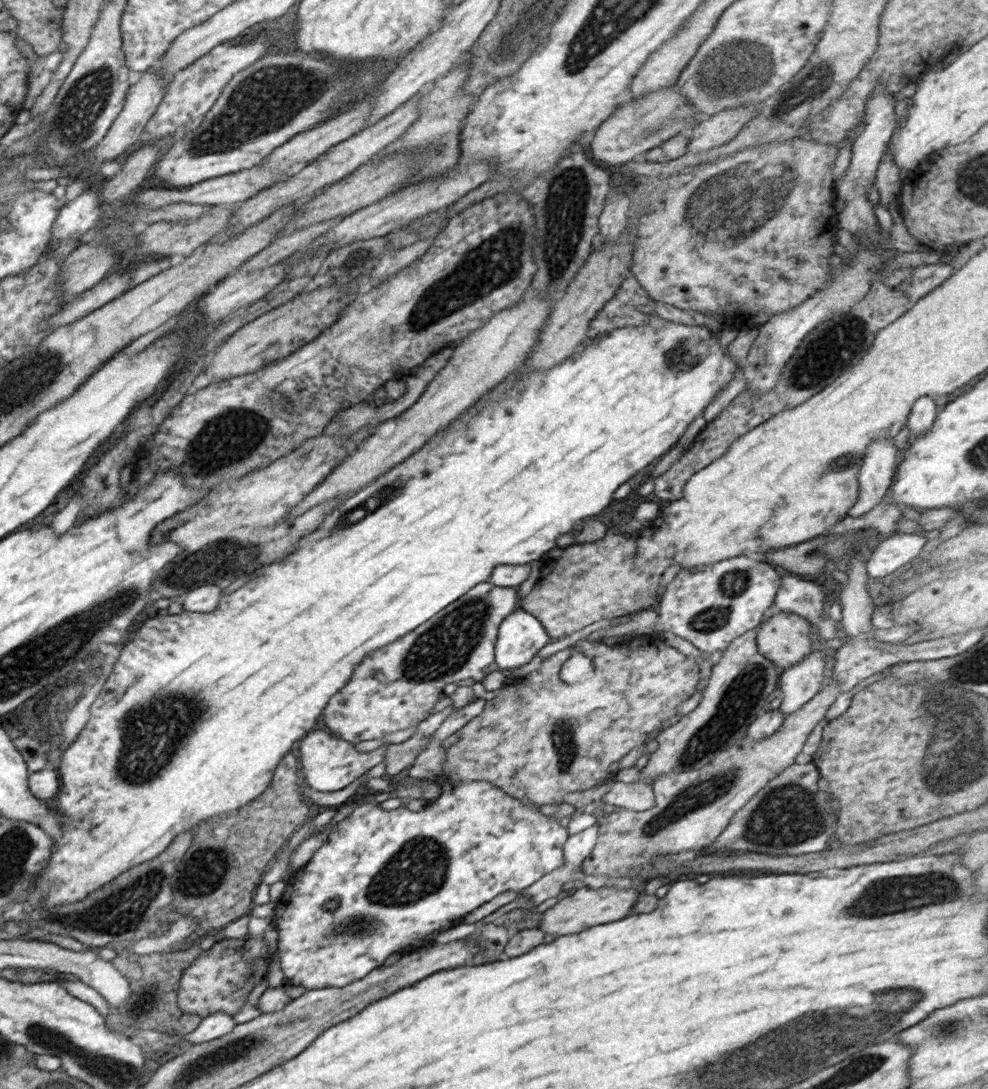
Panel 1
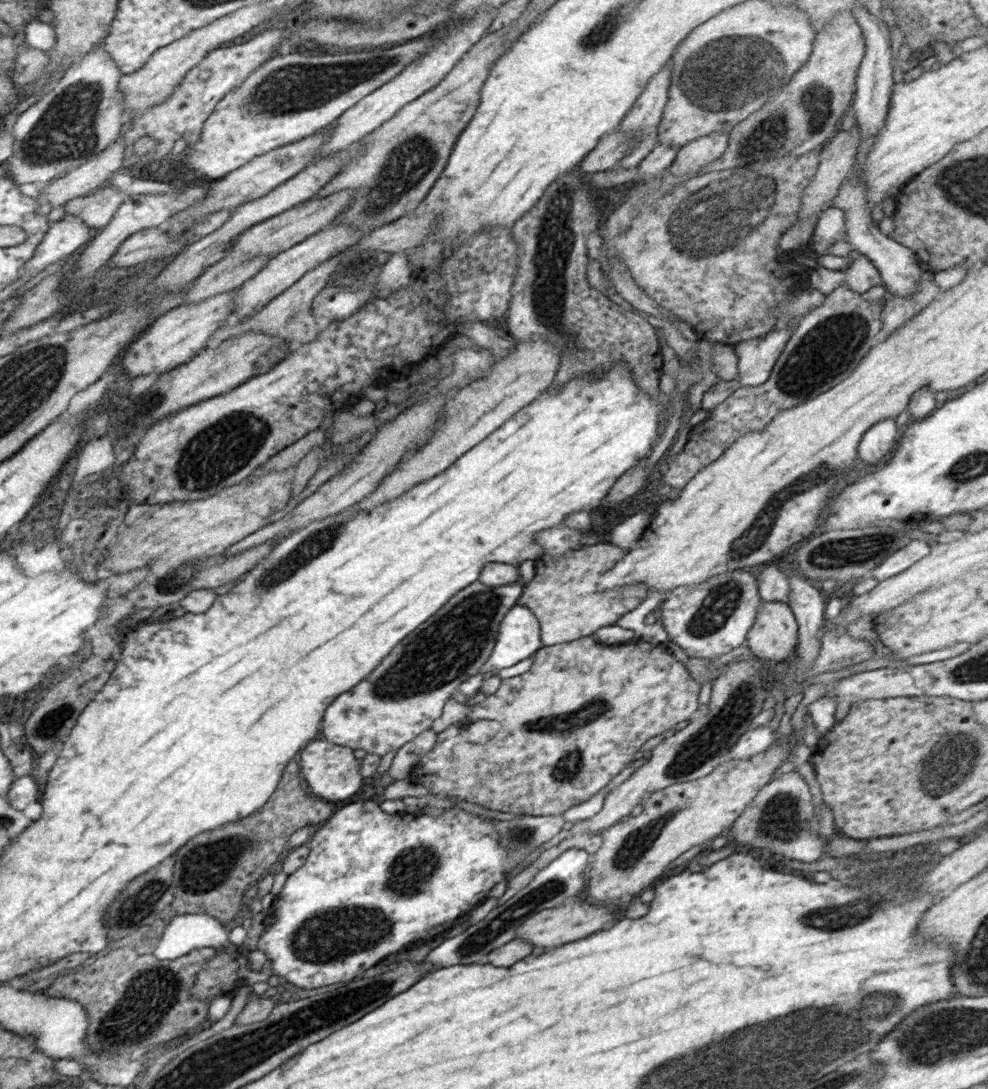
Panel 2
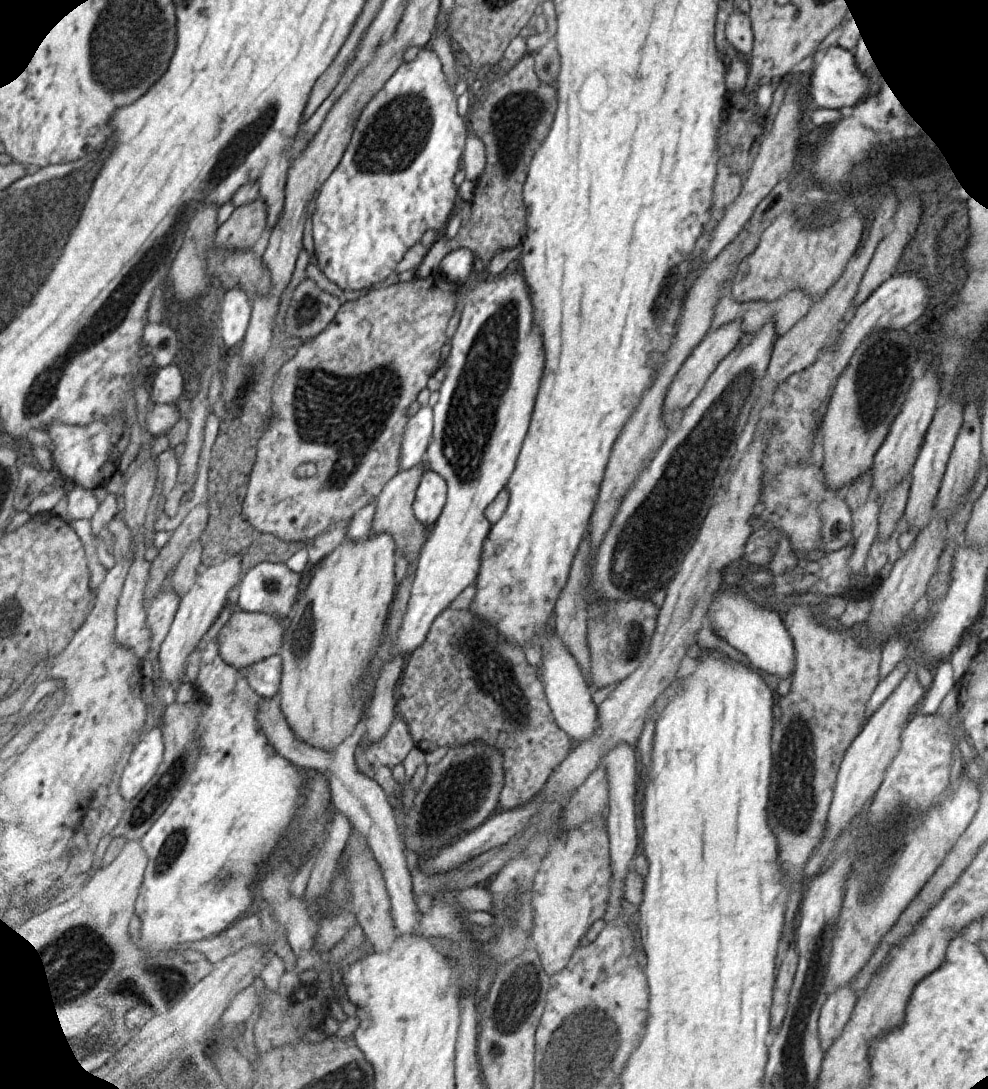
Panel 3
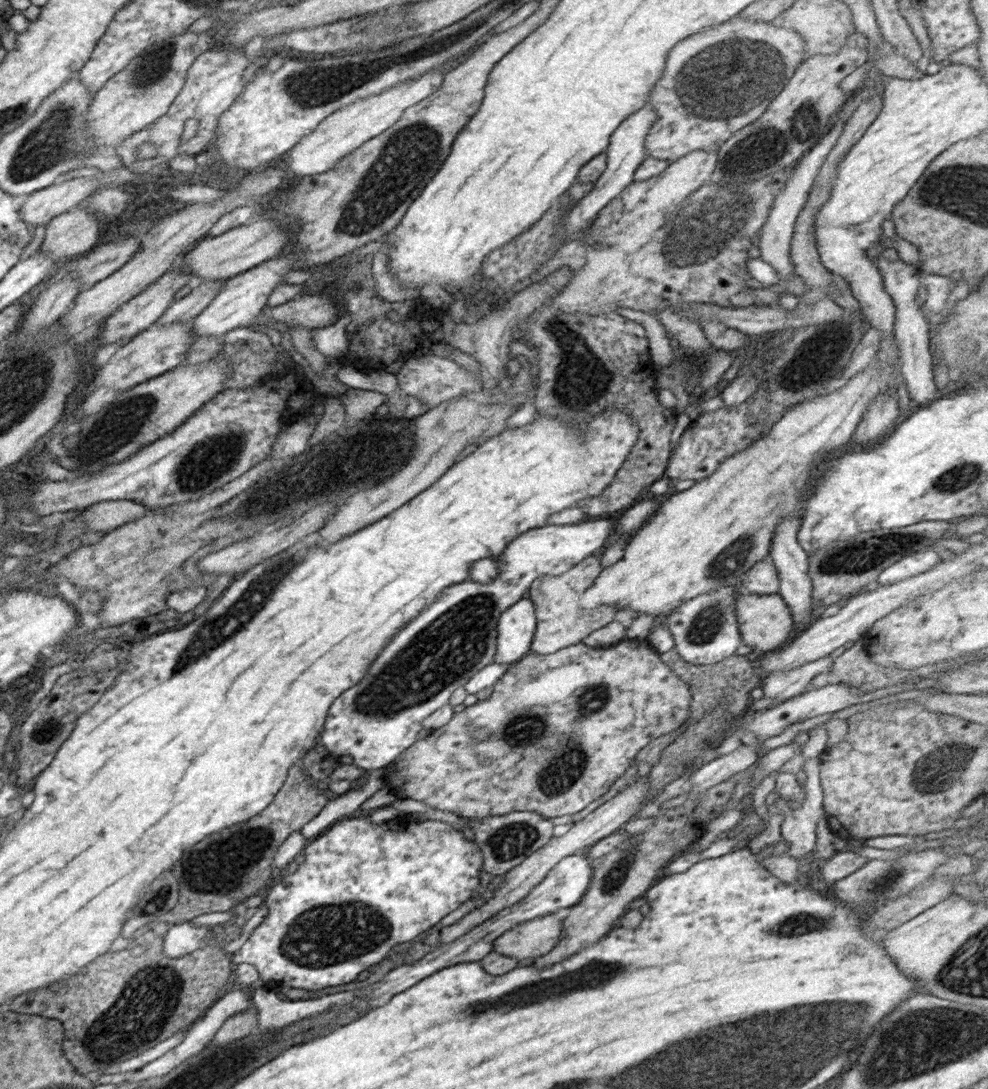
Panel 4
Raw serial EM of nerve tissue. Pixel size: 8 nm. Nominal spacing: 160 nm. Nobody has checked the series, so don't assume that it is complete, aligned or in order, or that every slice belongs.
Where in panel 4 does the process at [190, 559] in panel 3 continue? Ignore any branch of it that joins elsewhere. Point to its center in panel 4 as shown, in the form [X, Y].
[785, 685]

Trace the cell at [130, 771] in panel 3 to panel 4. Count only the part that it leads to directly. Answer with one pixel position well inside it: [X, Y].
[910, 566]

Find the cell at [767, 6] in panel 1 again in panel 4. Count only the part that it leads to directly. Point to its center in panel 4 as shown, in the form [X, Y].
[722, 79]

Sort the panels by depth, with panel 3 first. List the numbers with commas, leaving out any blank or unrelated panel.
3, 4, 2, 1

